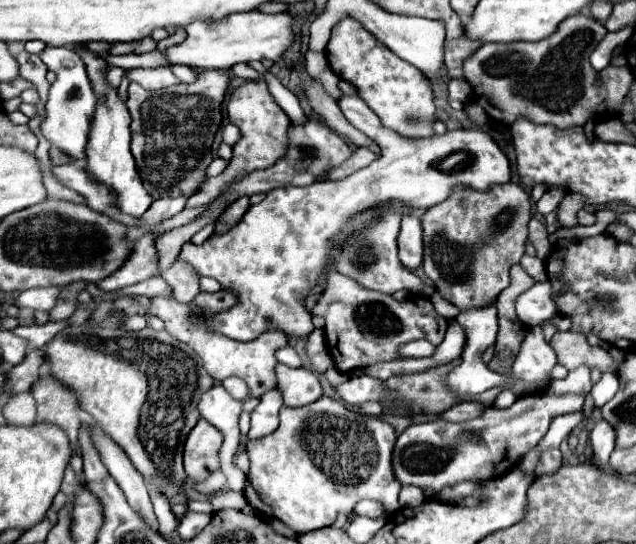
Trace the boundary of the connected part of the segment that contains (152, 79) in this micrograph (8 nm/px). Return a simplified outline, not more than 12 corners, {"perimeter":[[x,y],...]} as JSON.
{"perimeter":[[131,69],[125,77],[145,89],[181,83],[171,69]]}

